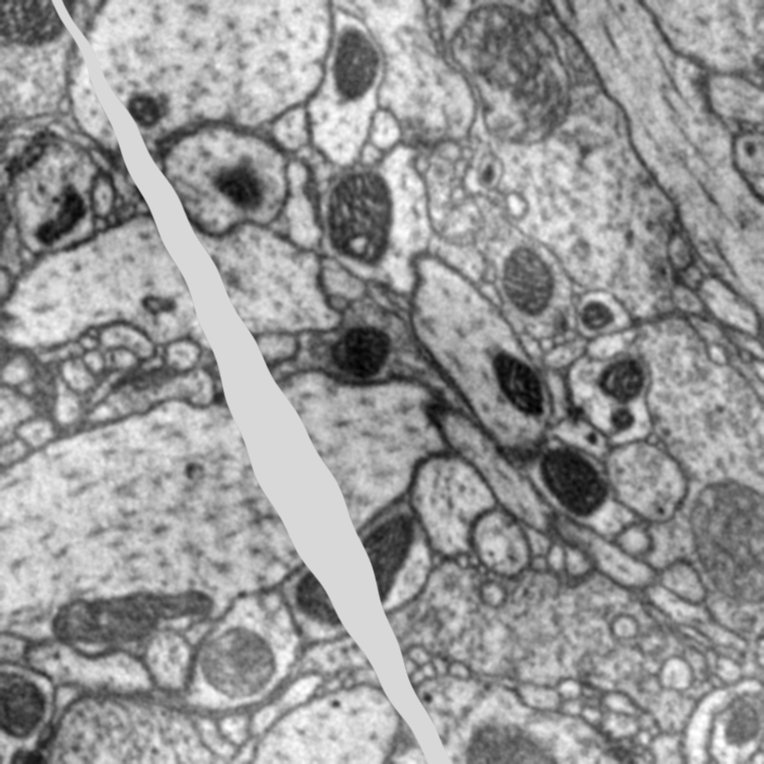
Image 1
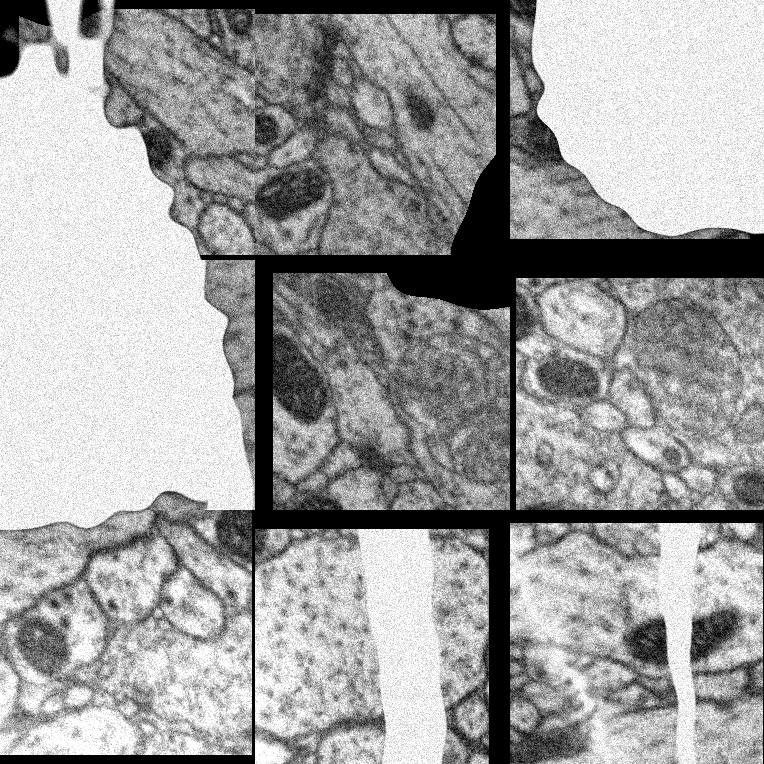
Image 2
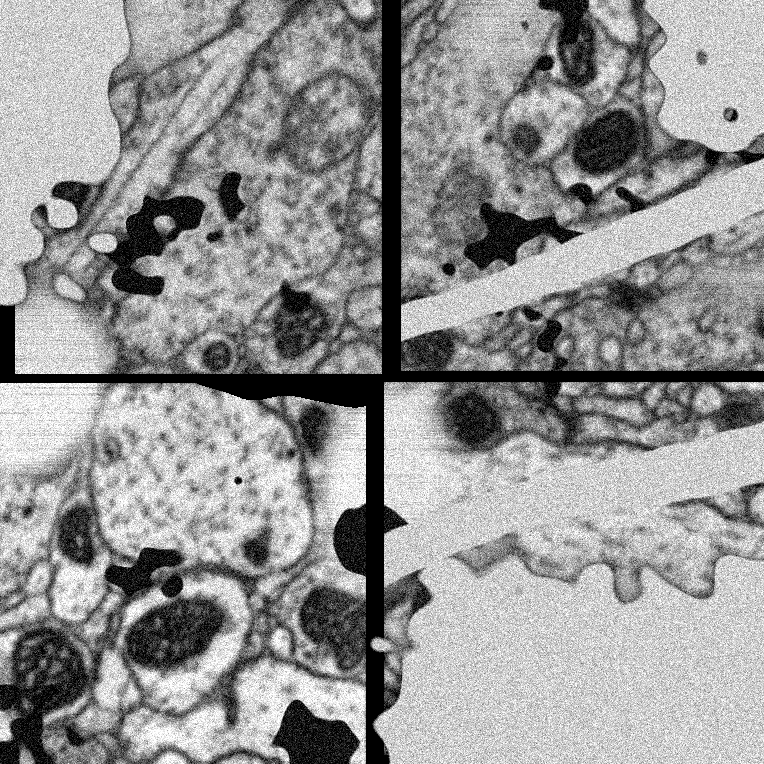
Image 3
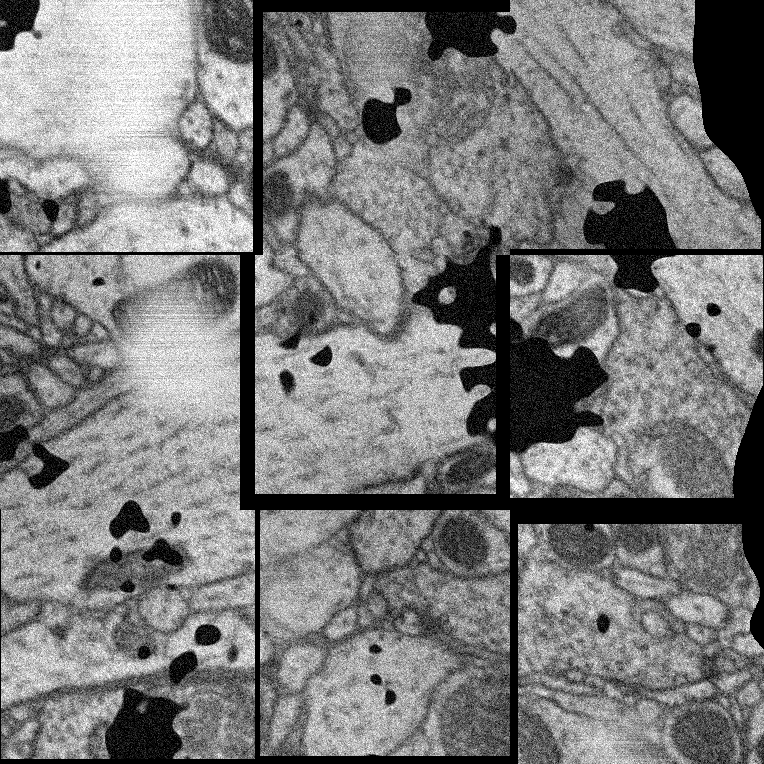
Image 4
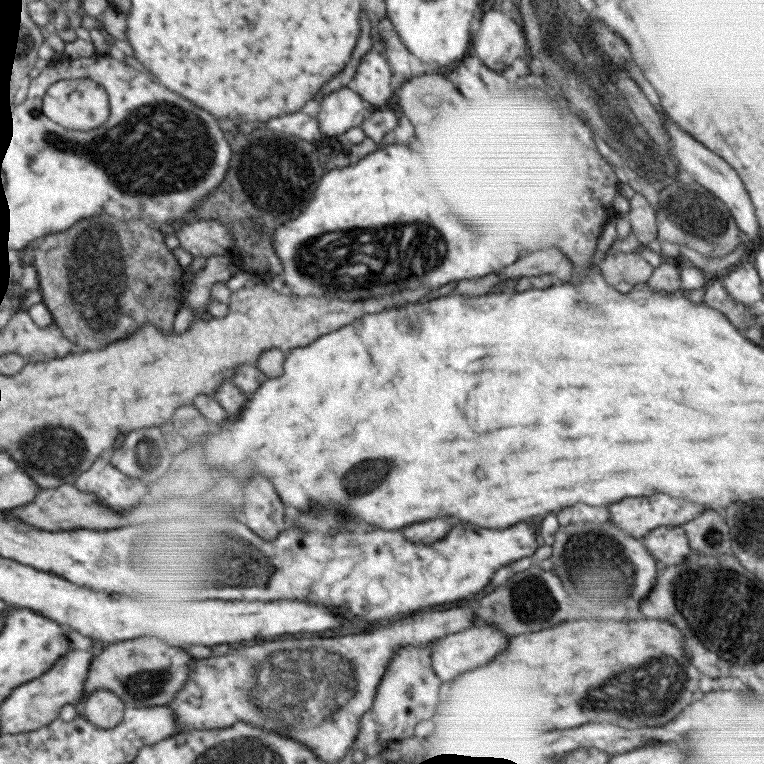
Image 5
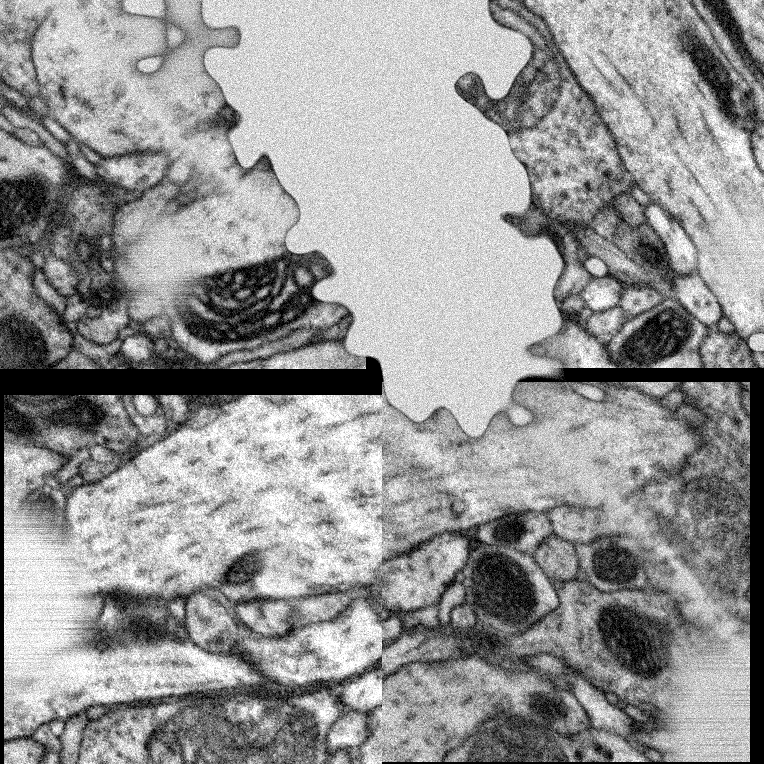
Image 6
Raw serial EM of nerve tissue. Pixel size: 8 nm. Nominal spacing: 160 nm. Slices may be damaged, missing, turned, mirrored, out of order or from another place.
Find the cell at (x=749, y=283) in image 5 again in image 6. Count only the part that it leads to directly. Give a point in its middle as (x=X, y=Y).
(x=637, y=299)

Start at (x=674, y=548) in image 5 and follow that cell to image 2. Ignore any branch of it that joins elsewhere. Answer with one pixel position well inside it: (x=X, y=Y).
(x=233, y=584)

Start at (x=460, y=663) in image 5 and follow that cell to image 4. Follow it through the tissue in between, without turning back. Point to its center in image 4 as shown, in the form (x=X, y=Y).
(x=287, y=714)

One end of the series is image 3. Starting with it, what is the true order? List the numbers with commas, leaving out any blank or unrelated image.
3, 1, 2, 4, 6, 5

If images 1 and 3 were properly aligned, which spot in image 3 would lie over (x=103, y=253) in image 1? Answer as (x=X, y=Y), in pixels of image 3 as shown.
(x=279, y=683)

